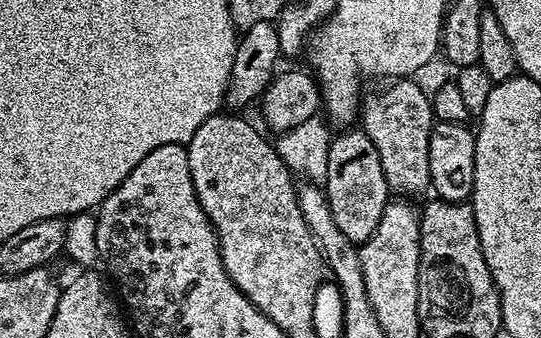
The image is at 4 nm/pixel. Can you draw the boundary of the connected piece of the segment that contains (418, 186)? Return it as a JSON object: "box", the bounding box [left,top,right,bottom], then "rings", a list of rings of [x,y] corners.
{"box":[360,78,433,198],"rings":[[[397,78],[386,88],[364,97],[360,105],[360,127],[375,142],[379,162],[383,165],[383,178],[387,178],[390,193],[401,198],[421,196],[431,185],[431,134],[433,133],[433,101],[428,91],[417,85],[413,78]]]}

